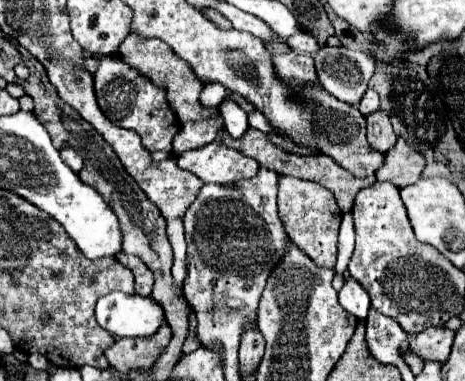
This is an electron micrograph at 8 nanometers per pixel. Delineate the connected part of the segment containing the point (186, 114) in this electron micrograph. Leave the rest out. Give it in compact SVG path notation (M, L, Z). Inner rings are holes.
M127 36L121 42L119 48L119 56L121 60L125 60L129 66L133 66L137 72L141 72L143 76L151 78L151 82L159 88L165 90L167 94L167 102L171 106L171 110L175 112L175 116L179 118L179 122L189 122L189 120L201 120L207 116L213 116L217 110L213 108L205 108L199 104L199 92L203 88L201 80L193 74L191 66L187 62L183 62L181 58L177 58L173 54L173 50L161 42L161 40L143 40L139 36Z

